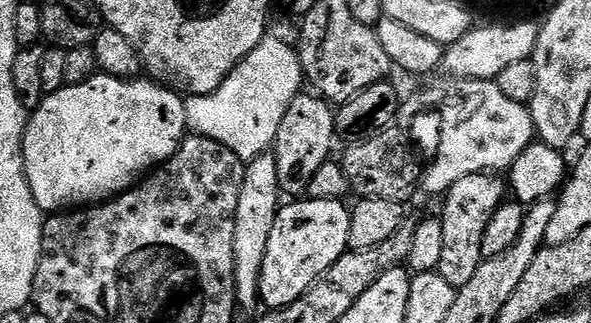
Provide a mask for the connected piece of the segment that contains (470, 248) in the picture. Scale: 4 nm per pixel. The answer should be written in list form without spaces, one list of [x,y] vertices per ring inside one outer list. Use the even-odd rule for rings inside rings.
[[[494,173],[469,175],[456,181],[456,185],[452,185],[452,189],[444,196],[446,204],[442,207],[440,218],[446,230],[446,243],[443,246],[437,272],[456,289],[472,281],[476,269],[483,261],[482,242],[485,230],[488,229],[488,221],[492,221],[498,207],[502,206],[508,195],[507,184],[505,182],[502,184],[498,179],[501,178]]]

